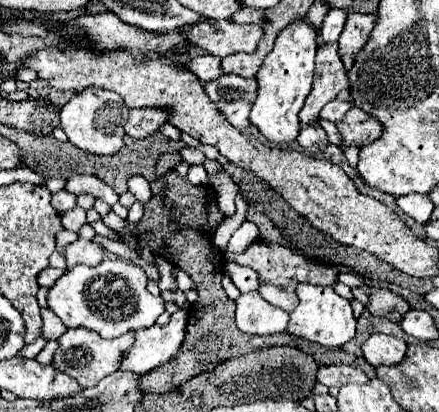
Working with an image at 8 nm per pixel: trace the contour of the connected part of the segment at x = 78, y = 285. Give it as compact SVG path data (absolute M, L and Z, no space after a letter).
M104 259L96 267L76 265L54 283L48 293L48 307L66 327L86 327L106 339L114 339L128 331L152 327L156 317L164 311L162 299L152 297L146 285L148 279L144 271L124 259Z

